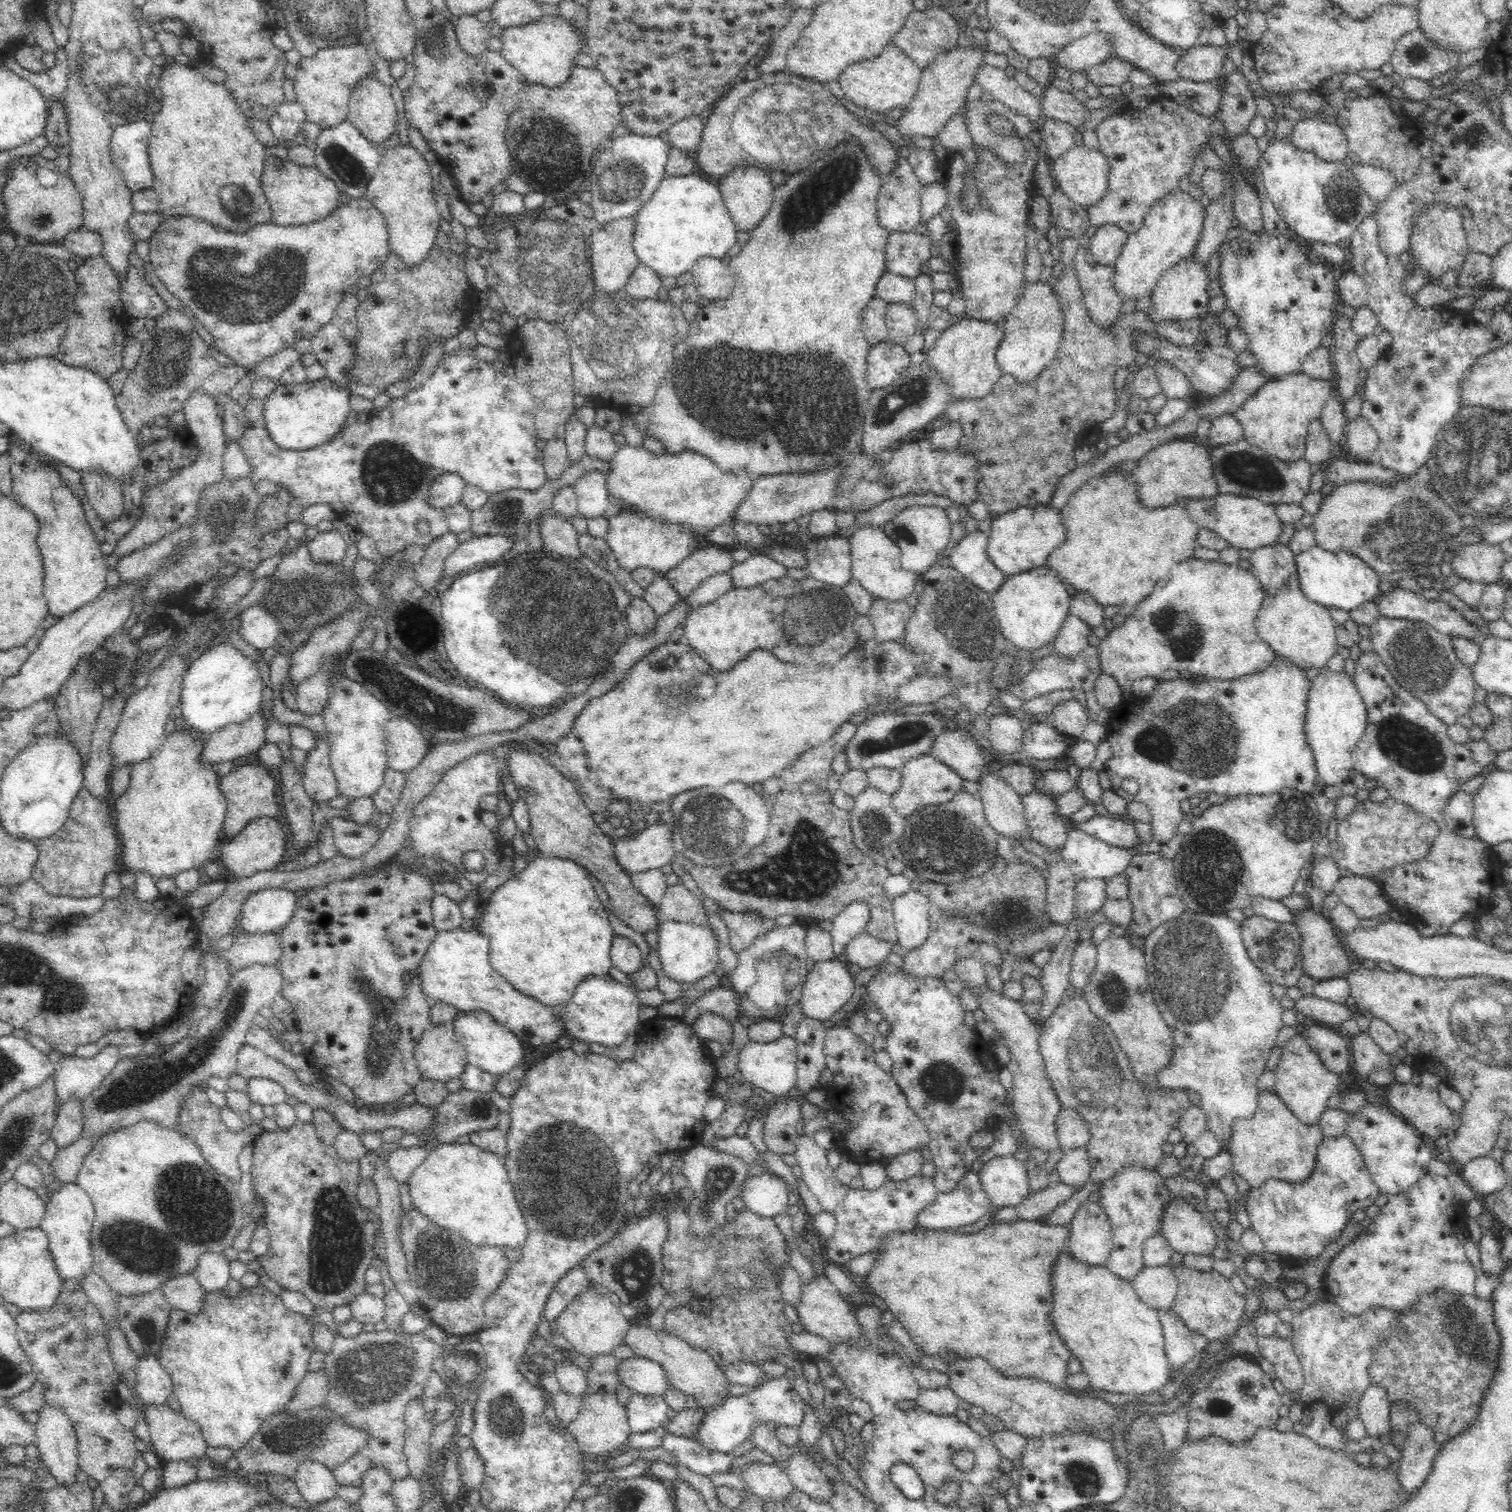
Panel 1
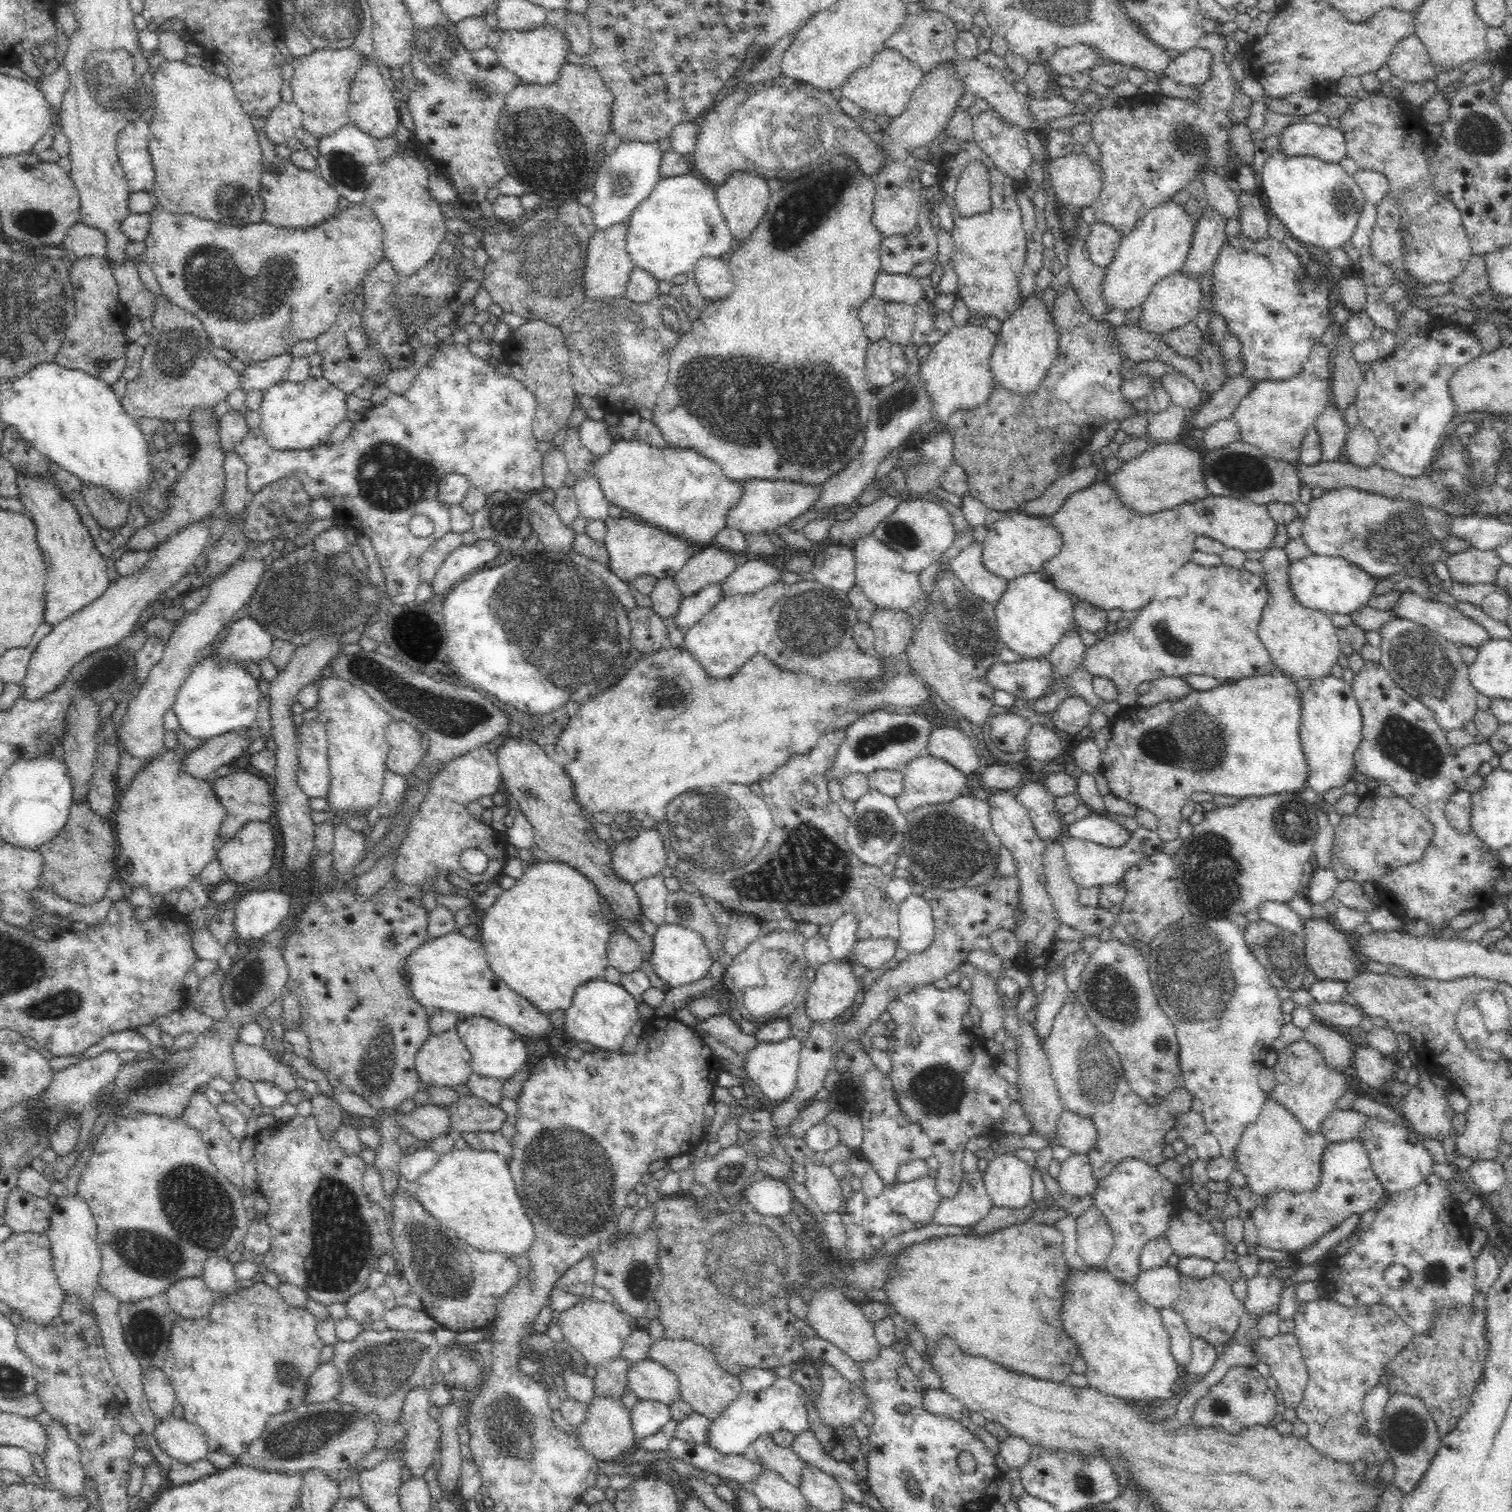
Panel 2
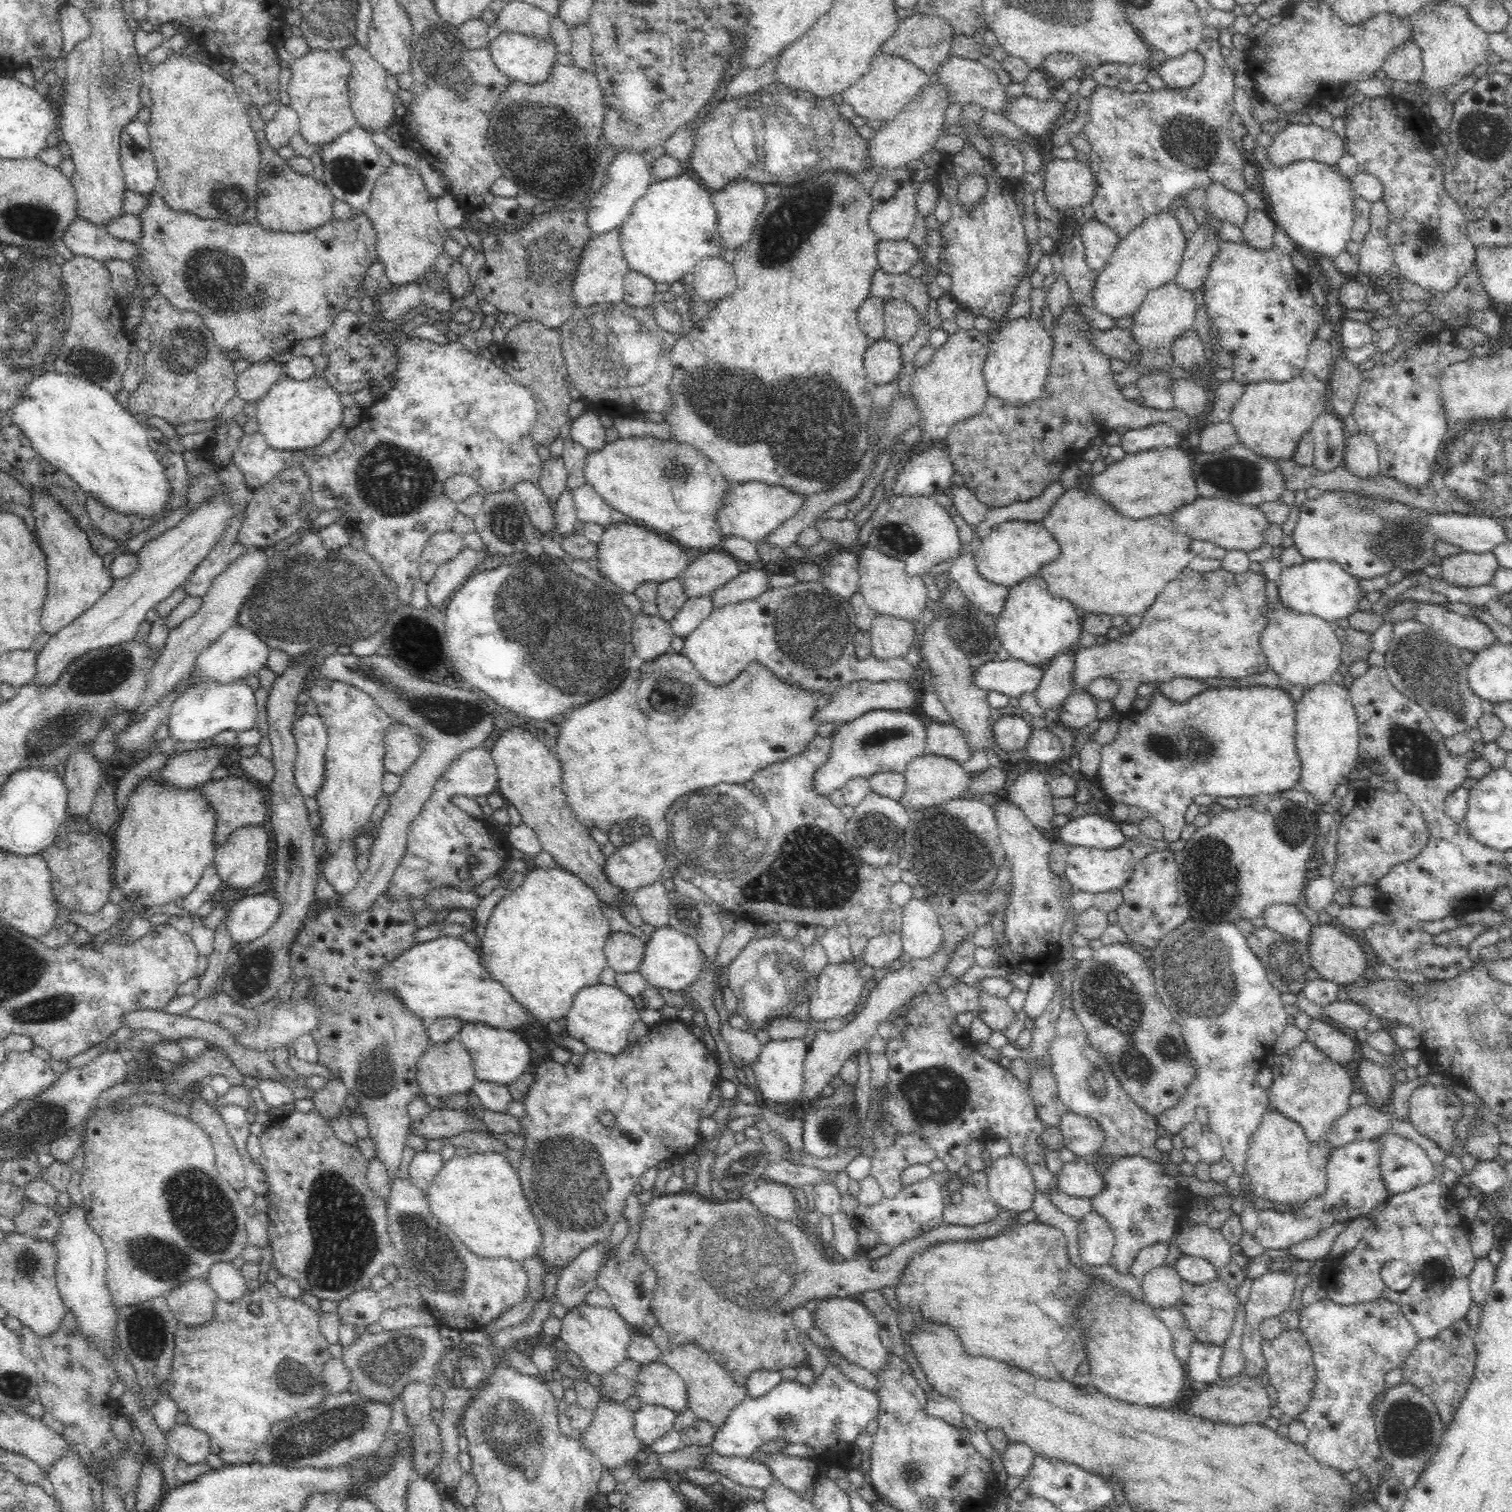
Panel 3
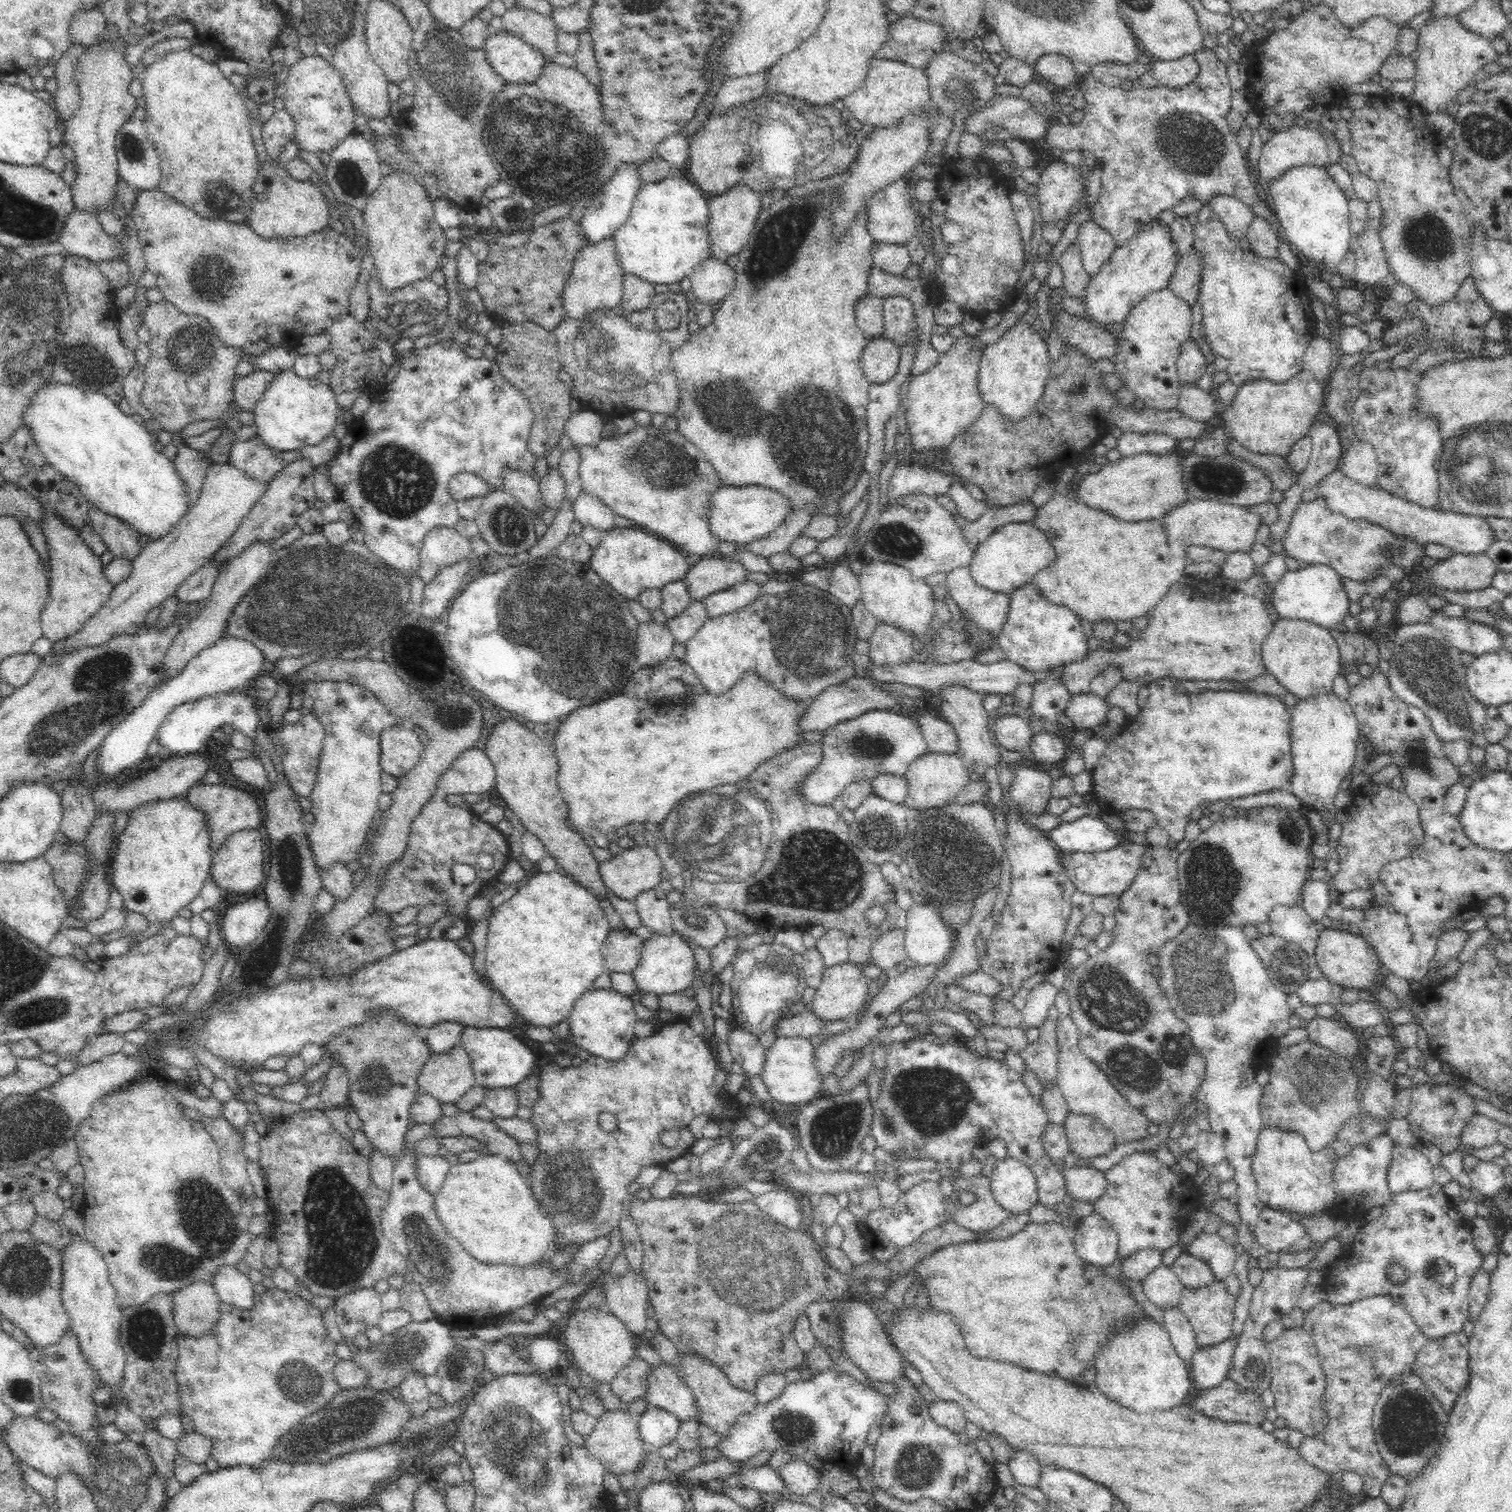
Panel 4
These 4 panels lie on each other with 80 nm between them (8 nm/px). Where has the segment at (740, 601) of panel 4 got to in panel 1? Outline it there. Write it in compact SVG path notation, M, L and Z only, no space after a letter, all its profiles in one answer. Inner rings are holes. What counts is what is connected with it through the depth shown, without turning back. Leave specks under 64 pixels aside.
M753 552L753 555L744 562L735 563L729 573L732 579L732 587L752 588L752 586L758 586L766 580L786 576L787 570L788 568L784 565L761 554L761 552Z

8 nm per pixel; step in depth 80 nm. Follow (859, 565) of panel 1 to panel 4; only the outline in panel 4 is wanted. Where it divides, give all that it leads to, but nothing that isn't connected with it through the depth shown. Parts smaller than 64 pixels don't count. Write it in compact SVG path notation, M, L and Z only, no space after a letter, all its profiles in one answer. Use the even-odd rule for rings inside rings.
M863 561L864 565L859 574L861 600L865 607L876 617L877 622L887 622L905 630L913 637L927 641L930 622L934 618L934 594L928 583L914 580L907 568L876 561Z

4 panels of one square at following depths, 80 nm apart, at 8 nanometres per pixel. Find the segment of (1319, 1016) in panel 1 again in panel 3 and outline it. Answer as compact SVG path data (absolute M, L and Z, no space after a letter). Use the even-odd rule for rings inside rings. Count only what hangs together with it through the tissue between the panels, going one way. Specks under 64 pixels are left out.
M1336 1000L1322 1007L1322 1018L1329 1018L1332 1022L1352 1028L1352 1030L1360 1030L1366 1026L1366 1023L1375 1017L1365 1007L1354 1001Z

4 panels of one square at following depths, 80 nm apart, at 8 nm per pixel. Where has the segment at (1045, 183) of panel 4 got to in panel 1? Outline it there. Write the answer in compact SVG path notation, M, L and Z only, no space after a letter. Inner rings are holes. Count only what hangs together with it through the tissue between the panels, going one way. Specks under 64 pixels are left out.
M1084 144L1073 145L1057 159L1049 161L1050 175L1062 189L1062 192L1080 206L1085 208L1096 204L1105 194L1108 184L1110 165L1107 158L1098 149L1088 149Z

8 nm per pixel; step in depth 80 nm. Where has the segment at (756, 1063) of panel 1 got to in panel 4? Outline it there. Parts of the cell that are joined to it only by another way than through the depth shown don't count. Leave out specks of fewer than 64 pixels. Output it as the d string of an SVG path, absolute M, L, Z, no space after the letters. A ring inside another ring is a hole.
M779 1036L772 1046L765 1050L762 1078L771 1098L782 1104L804 1105L821 1096L822 1079L818 1079L816 1065L812 1063L815 1048L809 1039L794 1036Z

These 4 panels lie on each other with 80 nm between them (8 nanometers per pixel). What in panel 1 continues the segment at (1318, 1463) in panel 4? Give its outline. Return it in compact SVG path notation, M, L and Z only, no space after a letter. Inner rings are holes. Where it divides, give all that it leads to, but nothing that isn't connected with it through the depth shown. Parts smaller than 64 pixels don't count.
M1323 1298L1302 1311L1293 1311L1291 1325L1290 1340L1305 1377L1305 1384L1299 1391L1299 1403L1304 1414L1312 1419L1308 1425L1297 1422L1294 1430L1320 1448L1344 1451L1354 1456L1365 1451L1370 1455L1382 1453L1390 1457L1391 1462L1399 1461L1400 1450L1391 1444L1384 1444L1378 1437L1374 1437L1371 1448L1358 1440L1343 1440L1345 1425L1359 1417L1360 1398L1371 1386L1368 1368L1372 1364L1374 1348L1382 1342L1386 1330L1400 1326L1394 1311L1378 1306L1354 1315L1340 1309L1334 1300L1326 1302Z

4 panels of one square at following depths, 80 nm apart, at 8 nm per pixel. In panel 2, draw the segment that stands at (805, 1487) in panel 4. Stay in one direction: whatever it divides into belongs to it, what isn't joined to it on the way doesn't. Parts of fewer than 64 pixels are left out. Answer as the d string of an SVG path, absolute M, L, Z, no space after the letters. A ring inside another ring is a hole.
M767 1434L767 1436L759 1437L751 1445L751 1451L758 1455L759 1461L765 1469L775 1470L784 1477L786 1482L790 1482L796 1487L800 1486L805 1463L792 1451L791 1447L776 1445L771 1435Z

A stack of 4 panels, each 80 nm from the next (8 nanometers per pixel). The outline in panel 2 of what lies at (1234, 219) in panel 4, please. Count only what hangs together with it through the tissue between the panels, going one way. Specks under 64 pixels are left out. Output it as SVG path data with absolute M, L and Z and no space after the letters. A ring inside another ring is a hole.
M1208 170L1203 173L1202 182L1207 206L1226 219L1238 219L1238 196L1226 185L1223 177L1213 170Z

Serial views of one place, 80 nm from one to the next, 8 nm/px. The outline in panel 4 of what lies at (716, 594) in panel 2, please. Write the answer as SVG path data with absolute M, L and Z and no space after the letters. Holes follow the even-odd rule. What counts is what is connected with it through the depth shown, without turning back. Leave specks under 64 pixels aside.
M692 600L684 612L668 619L667 625L675 638L675 642L685 645L706 620L708 618L703 601Z

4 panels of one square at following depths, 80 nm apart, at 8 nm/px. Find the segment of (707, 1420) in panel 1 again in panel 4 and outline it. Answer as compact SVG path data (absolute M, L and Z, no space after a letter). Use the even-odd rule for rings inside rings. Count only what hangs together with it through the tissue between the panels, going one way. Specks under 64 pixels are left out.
M831 1368L814 1374L811 1380L787 1384L780 1397L769 1404L758 1403L752 1413L741 1415L737 1424L722 1437L718 1446L721 1454L730 1461L744 1461L757 1456L761 1452L779 1452L790 1454L792 1461L805 1461L820 1475L833 1468L854 1473L861 1461L861 1452L867 1443L867 1436L872 1426L880 1427L887 1414L888 1397L878 1393L874 1388L866 1387L845 1372Z

